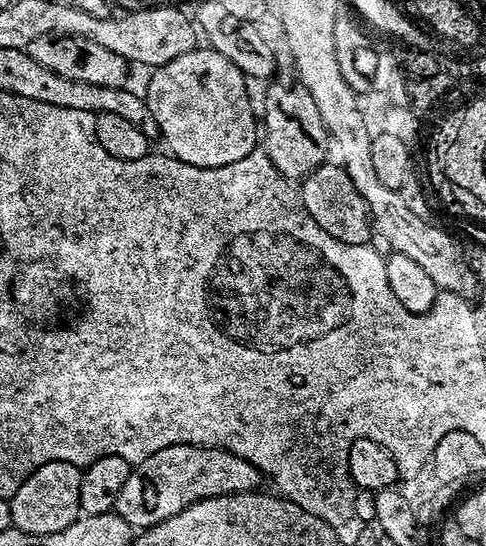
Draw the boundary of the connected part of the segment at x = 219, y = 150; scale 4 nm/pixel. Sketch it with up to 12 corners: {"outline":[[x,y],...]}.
{"outline":[[213,48],[153,67],[140,101],[173,161],[252,150],[244,79]]}

